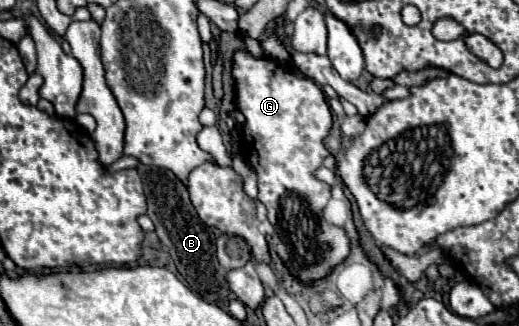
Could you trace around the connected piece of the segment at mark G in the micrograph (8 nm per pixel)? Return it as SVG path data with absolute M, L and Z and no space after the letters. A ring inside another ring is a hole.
M248 52L234 54L232 76L238 88L238 108L246 116L246 126L242 130L246 140L244 150L248 162L258 174L258 200L268 208L268 220L276 228L272 236L272 246L276 254L284 260L284 264L290 268L290 272L298 272L298 276L302 276L302 280L306 282L320 280L326 276L326 272L330 272L350 254L350 242L346 238L346 232L338 226L322 222L322 208L330 198L330 186L312 176L312 172L320 168L322 160L330 154L322 144L332 128L332 110L326 102L326 96L312 80L288 72L274 60L256 60Z

